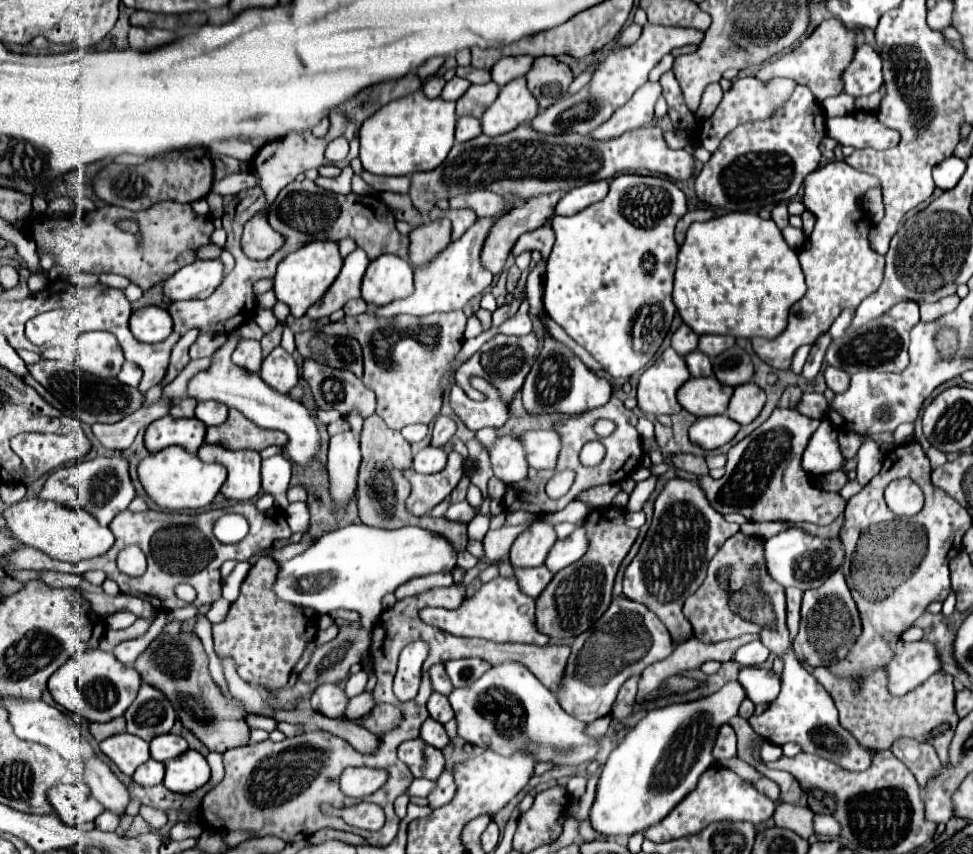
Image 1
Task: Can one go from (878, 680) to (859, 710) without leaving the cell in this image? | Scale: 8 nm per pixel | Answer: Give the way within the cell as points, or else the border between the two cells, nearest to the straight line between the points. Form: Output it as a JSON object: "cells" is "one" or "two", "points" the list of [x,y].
{"cells":"one","points":[[864,693]]}

